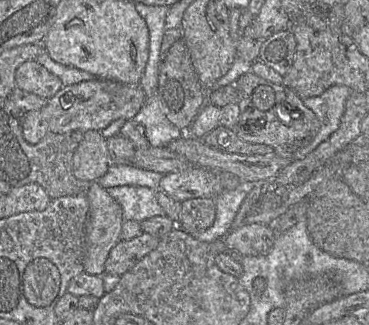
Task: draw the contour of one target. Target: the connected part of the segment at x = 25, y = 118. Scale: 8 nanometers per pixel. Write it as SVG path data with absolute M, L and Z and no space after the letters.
M94 78L78 84L63 86L46 105L38 110L22 112L20 125L23 137L31 144L41 141L49 133L68 133L89 130L101 131L119 118L132 120L140 111L146 96L140 83L127 84L113 80Z

